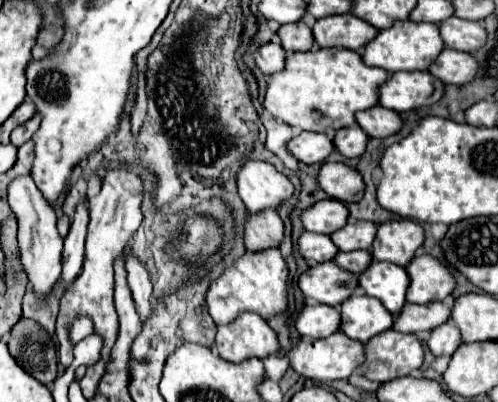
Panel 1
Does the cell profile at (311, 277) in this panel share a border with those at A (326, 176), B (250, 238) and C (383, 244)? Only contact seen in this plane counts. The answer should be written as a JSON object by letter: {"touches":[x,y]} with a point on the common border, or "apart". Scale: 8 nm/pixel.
{"A":"apart","B":"apart","C":"apart"}

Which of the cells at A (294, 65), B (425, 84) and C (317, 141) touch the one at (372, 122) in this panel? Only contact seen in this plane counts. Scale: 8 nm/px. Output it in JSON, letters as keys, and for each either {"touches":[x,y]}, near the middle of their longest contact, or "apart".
{"A":{"touches":[361,110]},"B":{"touches":[389,108]},"C":"apart"}

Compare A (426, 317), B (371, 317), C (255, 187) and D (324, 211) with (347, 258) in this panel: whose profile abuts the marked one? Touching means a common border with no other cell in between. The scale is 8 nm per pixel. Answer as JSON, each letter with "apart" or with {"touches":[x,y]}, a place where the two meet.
{"A":"apart","B":"apart","C":"apart","D":"apart"}

